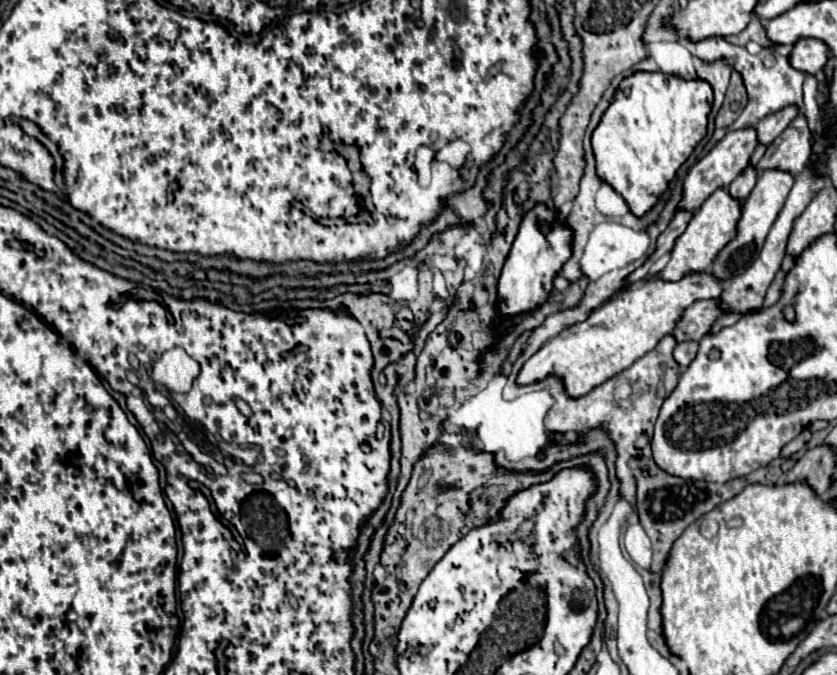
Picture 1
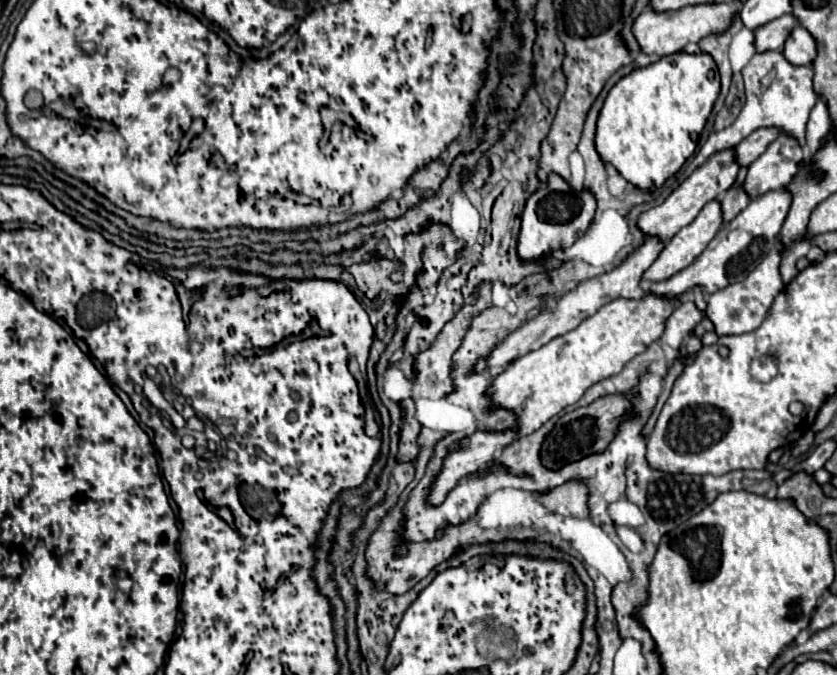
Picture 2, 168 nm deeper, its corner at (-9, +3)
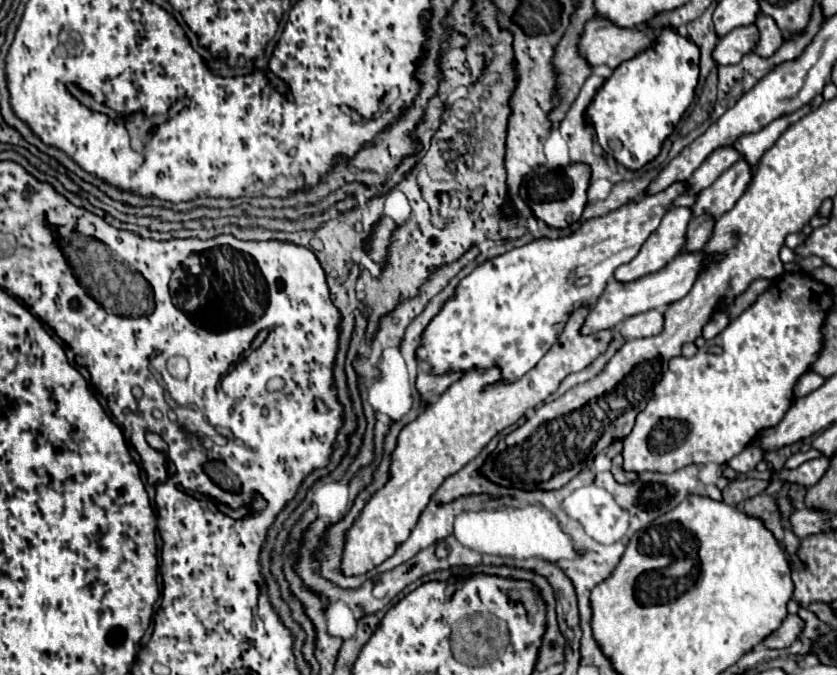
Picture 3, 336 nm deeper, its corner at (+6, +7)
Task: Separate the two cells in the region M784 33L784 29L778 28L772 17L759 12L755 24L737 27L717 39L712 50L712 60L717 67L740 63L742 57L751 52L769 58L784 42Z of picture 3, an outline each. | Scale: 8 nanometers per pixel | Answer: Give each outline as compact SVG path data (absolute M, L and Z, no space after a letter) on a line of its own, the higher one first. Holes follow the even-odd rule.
M759 12L756 17L757 43L753 52L762 58L769 58L776 53L784 42L784 29L778 28L774 19Z
M756 24L737 27L717 39L712 50L712 60L715 66L735 65L740 63L746 53L753 52L753 47L757 43Z

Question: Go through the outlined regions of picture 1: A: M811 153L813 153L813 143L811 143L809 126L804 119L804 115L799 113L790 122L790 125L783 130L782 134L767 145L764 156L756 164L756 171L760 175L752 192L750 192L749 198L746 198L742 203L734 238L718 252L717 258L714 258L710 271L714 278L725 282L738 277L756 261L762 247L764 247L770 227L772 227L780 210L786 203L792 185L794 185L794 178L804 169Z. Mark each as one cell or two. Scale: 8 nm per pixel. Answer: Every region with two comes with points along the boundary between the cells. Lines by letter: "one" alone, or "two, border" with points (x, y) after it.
A: two, border (760, 173), (768, 168), (773, 168), (788, 171), (794, 177)

